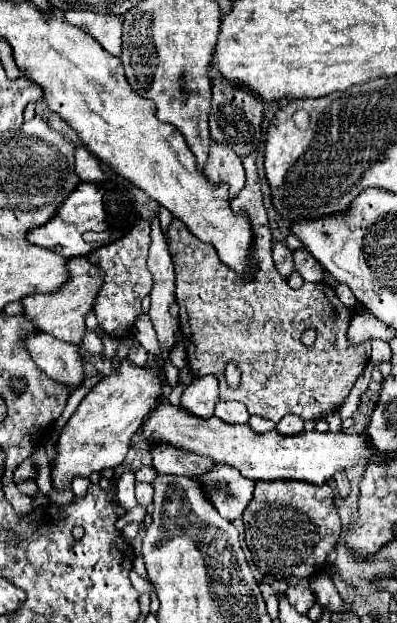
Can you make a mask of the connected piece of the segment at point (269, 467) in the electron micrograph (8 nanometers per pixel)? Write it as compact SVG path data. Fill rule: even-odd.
M157 403L155 409L151 409L151 415L145 417L141 425L143 439L153 443L169 443L183 451L191 451L195 455L211 457L217 463L225 463L235 467L241 475L249 479L263 479L263 481L305 481L313 485L323 485L333 479L337 471L347 471L359 461L371 463L377 461L375 449L371 449L371 439L367 435L349 435L343 431L337 433L299 433L299 435L279 435L277 431L267 431L265 435L255 433L249 425L227 425L225 421L219 421L215 415L209 419L199 419L191 413L187 413L179 405L171 403Z

